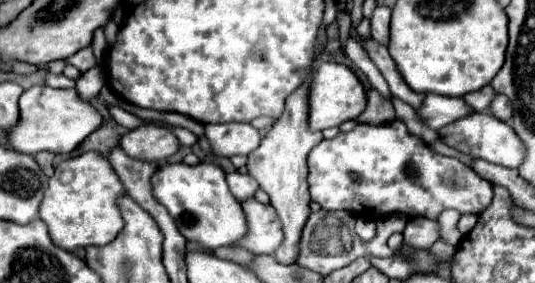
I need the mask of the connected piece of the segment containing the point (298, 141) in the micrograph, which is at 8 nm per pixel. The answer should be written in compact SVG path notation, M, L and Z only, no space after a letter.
M309 81L287 97L283 115L265 135L261 145L249 153L249 161L247 161L249 175L253 175L259 187L267 191L267 195L271 197L271 205L275 207L281 219L285 237L283 243L279 245L279 251L275 251L275 259L283 261L285 265L295 263L295 257L299 255L299 237L303 225L307 223L307 217L311 215L311 207L309 207L311 197L307 187L307 155L315 145L323 141L321 133L311 133L307 127L307 115L309 115L307 95L309 95Z

